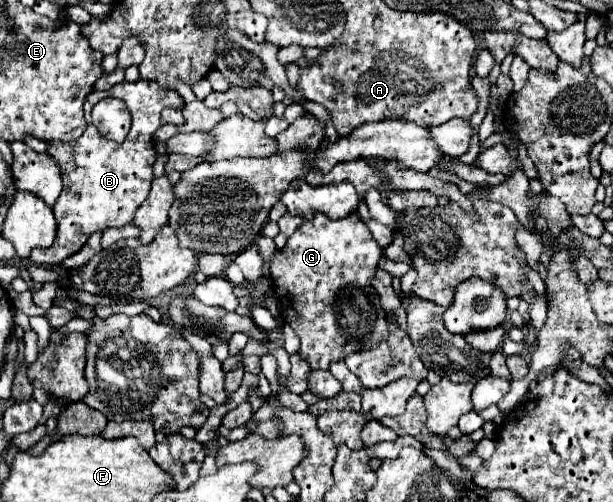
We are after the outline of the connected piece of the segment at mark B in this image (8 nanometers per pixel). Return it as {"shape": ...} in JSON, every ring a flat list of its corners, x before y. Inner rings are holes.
{"shape":[[137,80,135,84,121,82,109,88,107,92,91,92,85,100,85,120,87,128,79,140,73,142,51,142,49,156,57,160,63,174,63,194,53,206,53,214,57,220,57,238,49,248,35,248,29,256,29,262,35,266,59,266,65,258,75,254,87,238,111,226,125,226,133,220,137,208,147,198,153,180,153,162,157,158,157,150,153,146,153,132,159,128,159,114,165,106,179,108,183,98,177,92,167,92,159,88,155,82],[103,98,121,98,127,102,131,112,131,130,125,142,113,142,99,134,95,124,91,122,91,108]]}

